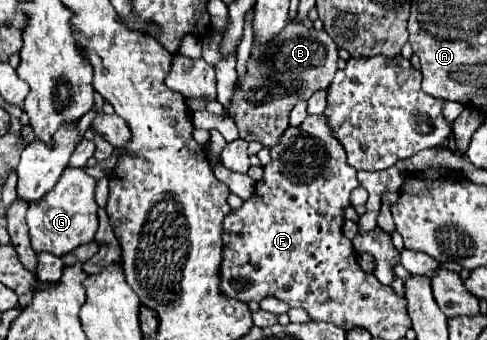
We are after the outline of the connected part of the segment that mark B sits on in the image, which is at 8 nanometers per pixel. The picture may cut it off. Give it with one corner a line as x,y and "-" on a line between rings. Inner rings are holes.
287,24
285,32
275,38
271,48
263,48
259,56
251,50
247,78
241,82
241,92
233,94
229,114
239,128
239,138
257,140
265,148
277,144
279,136
289,126
289,112
295,102
307,100
313,92
327,88
337,72
337,44
325,30
307,30
303,24

